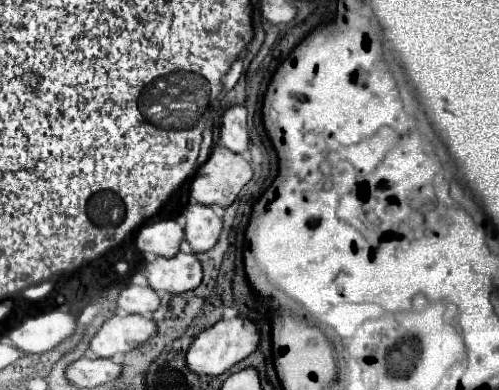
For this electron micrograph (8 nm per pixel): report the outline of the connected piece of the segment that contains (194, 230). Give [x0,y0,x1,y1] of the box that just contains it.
[185,203,223,253]

